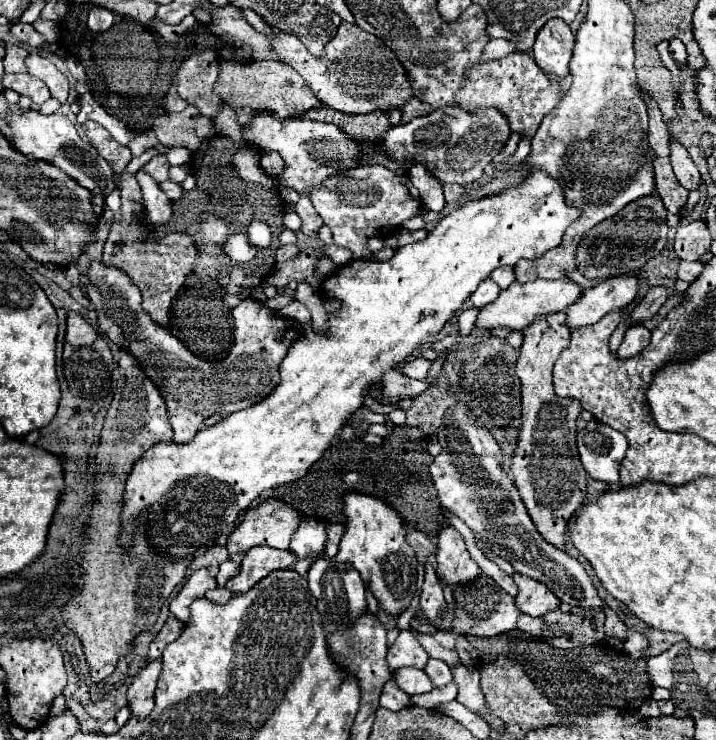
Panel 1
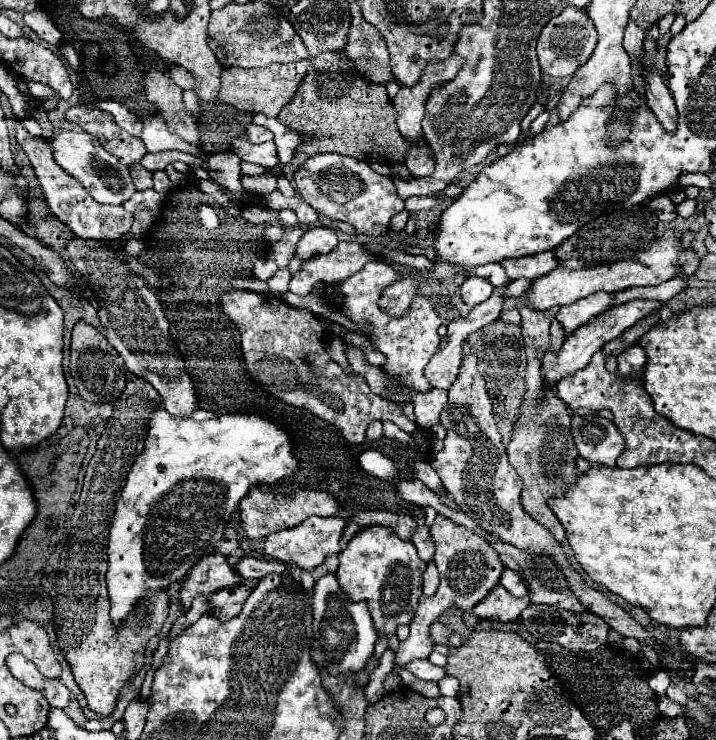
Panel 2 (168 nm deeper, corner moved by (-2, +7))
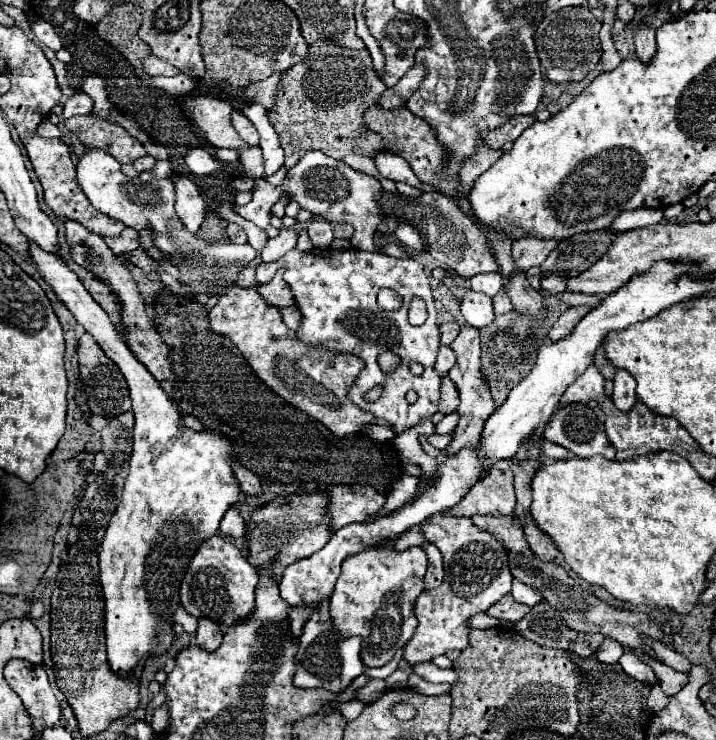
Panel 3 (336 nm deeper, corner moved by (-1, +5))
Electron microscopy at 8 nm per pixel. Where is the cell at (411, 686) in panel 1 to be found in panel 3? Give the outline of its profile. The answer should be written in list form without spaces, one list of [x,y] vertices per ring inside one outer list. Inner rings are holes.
[[[422,662],[422,664],[416,664],[414,668],[414,674],[418,674],[418,676],[422,676],[424,680],[428,680],[428,682],[446,682],[446,684],[454,684],[456,680],[458,680],[458,674],[456,674],[456,670],[442,670],[442,668],[438,668],[436,664],[432,664],[432,662]]]

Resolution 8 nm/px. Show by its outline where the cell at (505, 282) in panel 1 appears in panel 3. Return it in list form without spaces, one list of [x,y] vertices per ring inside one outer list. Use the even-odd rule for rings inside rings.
[[[498,272],[490,274],[476,274],[470,278],[470,288],[476,292],[484,292],[486,296],[496,296],[502,290],[502,278]]]

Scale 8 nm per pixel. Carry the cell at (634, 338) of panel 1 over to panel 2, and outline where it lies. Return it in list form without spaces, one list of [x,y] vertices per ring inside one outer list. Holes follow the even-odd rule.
[[[639,342],[631,344],[629,348],[625,348],[619,356],[617,356],[617,374],[623,378],[623,376],[629,376],[633,372],[643,372],[643,366],[645,366],[645,360],[647,360],[647,354],[645,354],[645,348],[641,348]]]

